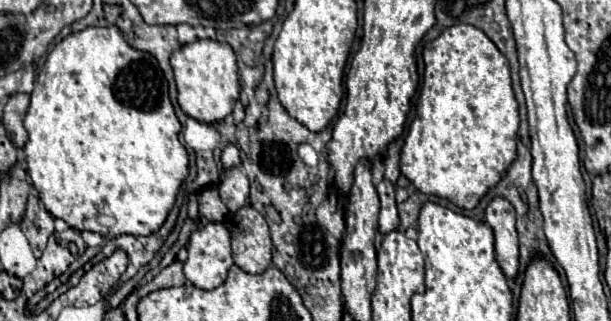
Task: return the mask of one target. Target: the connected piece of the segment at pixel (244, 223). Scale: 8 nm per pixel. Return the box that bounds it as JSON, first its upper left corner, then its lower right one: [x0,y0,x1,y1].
[226,204,272,274]

